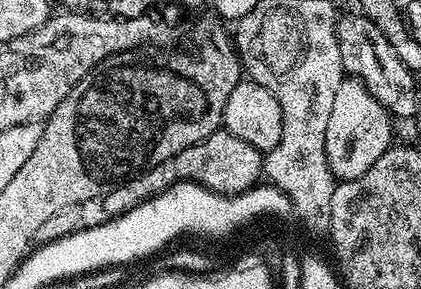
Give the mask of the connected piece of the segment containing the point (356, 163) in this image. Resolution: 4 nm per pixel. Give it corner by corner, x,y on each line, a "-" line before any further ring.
345,76
344,82
334,95
334,108
330,111
330,124
326,127
326,159
337,182
358,179
382,159
382,155
392,148
392,124
394,118
361,81

